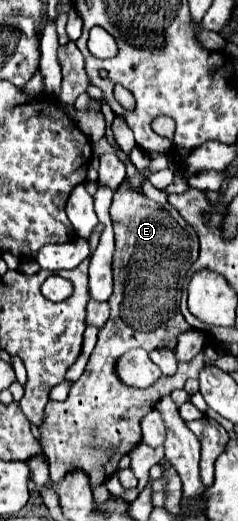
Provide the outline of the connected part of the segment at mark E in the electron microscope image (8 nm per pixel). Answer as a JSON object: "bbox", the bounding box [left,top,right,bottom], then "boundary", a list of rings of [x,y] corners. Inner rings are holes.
{"bbox":[40,185,206,485],"boundary":[[[124,185],[114,193],[110,219],[116,239],[114,293],[108,299],[110,319],[98,333],[96,347],[80,381],[70,387],[66,401],[48,401],[44,423],[40,425],[42,449],[48,457],[52,481],[62,481],[68,471],[82,469],[92,485],[104,483],[118,467],[118,461],[142,441],[140,419],[150,413],[164,395],[182,389],[186,379],[198,379],[198,371],[206,363],[200,353],[188,363],[178,363],[176,375],[160,377],[148,389],[134,389],[120,383],[114,369],[122,353],[134,347],[146,351],[168,347],[174,351],[176,337],[188,329],[180,313],[180,297],[186,271],[198,259],[198,235],[174,207],[168,203],[158,205],[144,193]]]}

